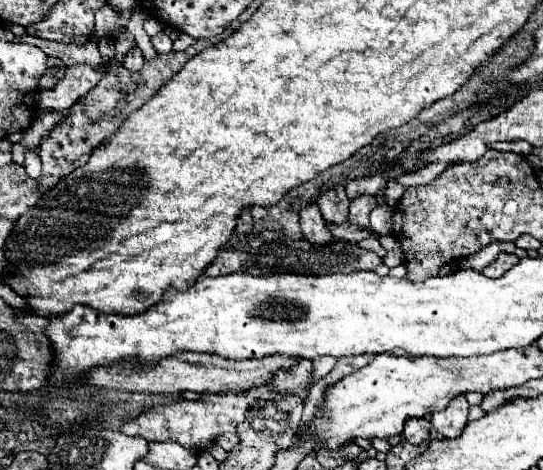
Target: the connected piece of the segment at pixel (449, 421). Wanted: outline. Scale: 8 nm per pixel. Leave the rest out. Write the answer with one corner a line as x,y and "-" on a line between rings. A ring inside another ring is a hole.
457,396
445,410
435,412
431,422
445,438
457,438
469,422
467,414
469,414
469,404
465,396

